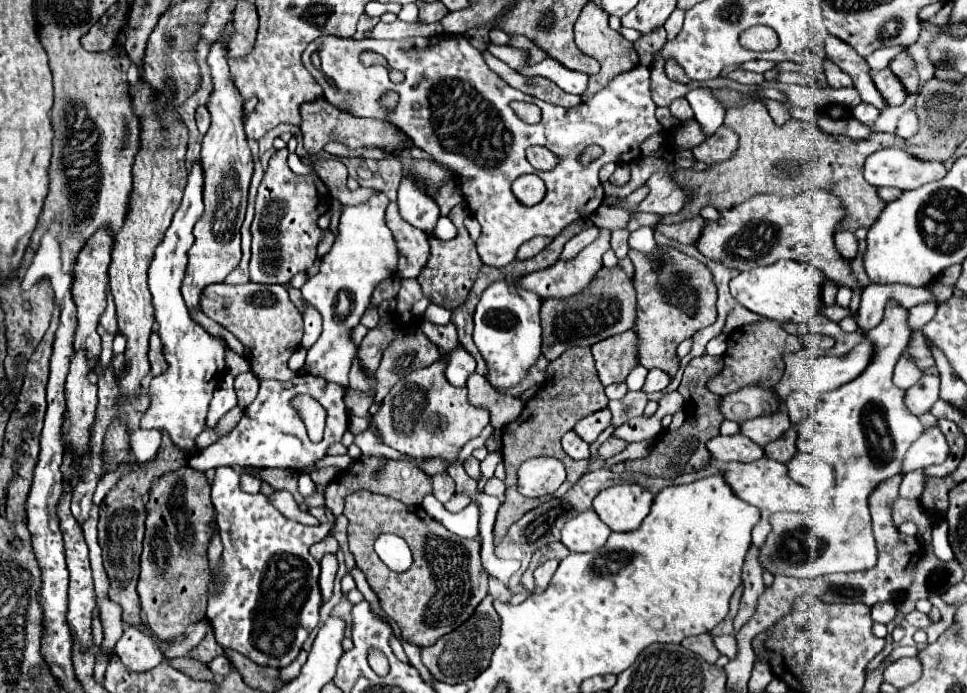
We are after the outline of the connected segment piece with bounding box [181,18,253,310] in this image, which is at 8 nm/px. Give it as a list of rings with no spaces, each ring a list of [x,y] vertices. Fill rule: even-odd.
[[[231,18],[225,24],[223,34],[213,42],[209,56],[207,56],[213,92],[207,102],[207,108],[211,112],[211,126],[203,138],[203,148],[201,148],[201,164],[205,172],[205,192],[203,192],[205,212],[203,212],[203,218],[193,228],[195,242],[189,248],[189,264],[187,264],[185,280],[181,287],[182,296],[189,310],[199,310],[199,298],[203,294],[203,288],[207,288],[209,284],[223,282],[225,276],[241,260],[239,228],[245,218],[247,192],[249,192],[249,182],[253,176],[253,160],[251,160],[247,136],[243,132],[243,120],[245,120],[243,98],[231,78],[229,64],[225,58],[229,50],[229,40],[233,34],[235,34],[235,26]]]

